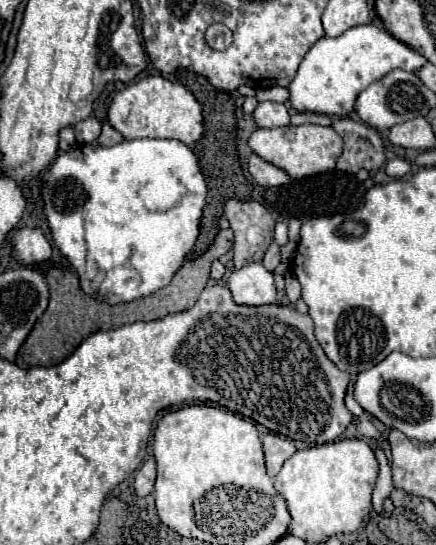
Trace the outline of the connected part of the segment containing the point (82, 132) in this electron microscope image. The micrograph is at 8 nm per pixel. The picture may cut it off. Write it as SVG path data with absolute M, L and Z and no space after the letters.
M92 116L86 118L86 120L82 120L82 122L78 122L74 126L74 134L76 134L76 140L80 144L92 144L92 142L96 142L98 136L100 136L100 130L102 130L100 120L96 120Z

